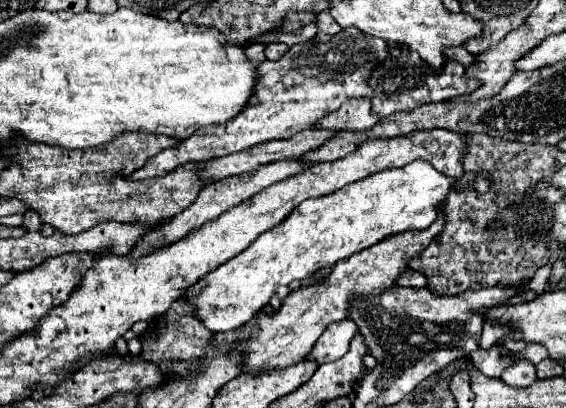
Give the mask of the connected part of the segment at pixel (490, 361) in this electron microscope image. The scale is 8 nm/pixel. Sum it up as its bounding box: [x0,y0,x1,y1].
[469,345,517,377]

